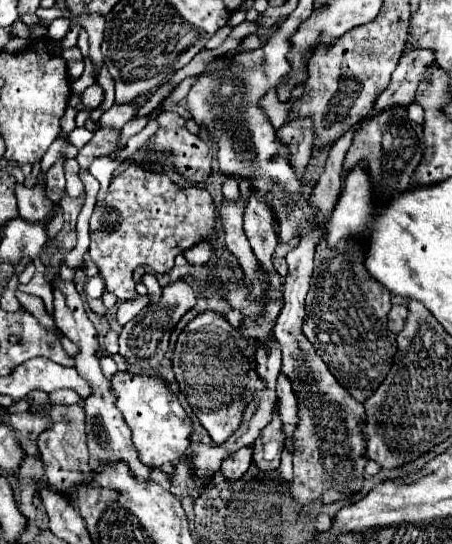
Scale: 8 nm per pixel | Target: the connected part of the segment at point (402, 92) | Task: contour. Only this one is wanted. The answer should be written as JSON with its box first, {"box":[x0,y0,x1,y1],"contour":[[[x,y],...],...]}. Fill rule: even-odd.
{"box":[373,49,435,111],"contour":[[[409,49],[401,55],[397,69],[393,71],[389,87],[377,97],[373,111],[393,105],[409,105],[415,99],[417,83],[423,77],[423,69],[435,61],[433,49]]]}

